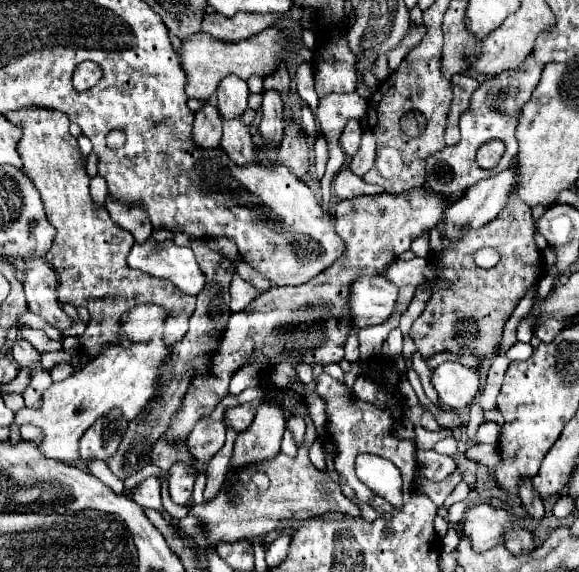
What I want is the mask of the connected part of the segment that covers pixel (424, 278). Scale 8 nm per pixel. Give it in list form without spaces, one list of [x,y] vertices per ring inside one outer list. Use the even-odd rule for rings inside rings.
[[[414,258],[410,262],[404,260],[396,260],[384,274],[392,284],[400,286],[408,286],[414,282],[430,282],[432,278],[436,278],[436,272],[432,270],[432,266],[428,264],[426,258]]]

